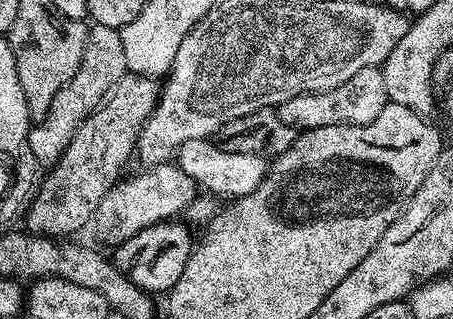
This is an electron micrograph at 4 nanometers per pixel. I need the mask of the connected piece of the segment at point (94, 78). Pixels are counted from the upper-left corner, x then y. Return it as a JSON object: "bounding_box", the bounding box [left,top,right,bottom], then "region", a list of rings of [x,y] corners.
{"bounding_box":[26,24,127,167],"region":[[[93,24],[89,28],[86,51],[74,79],[70,79],[70,83],[66,83],[66,87],[54,95],[54,103],[43,121],[33,124],[28,130],[26,149],[36,156],[38,164],[51,167],[58,163],[66,147],[70,147],[70,139],[74,139],[78,127],[82,127],[85,119],[103,103],[104,96],[112,90],[114,83],[118,83],[118,79],[127,73],[126,50],[122,47],[120,30]]]}

